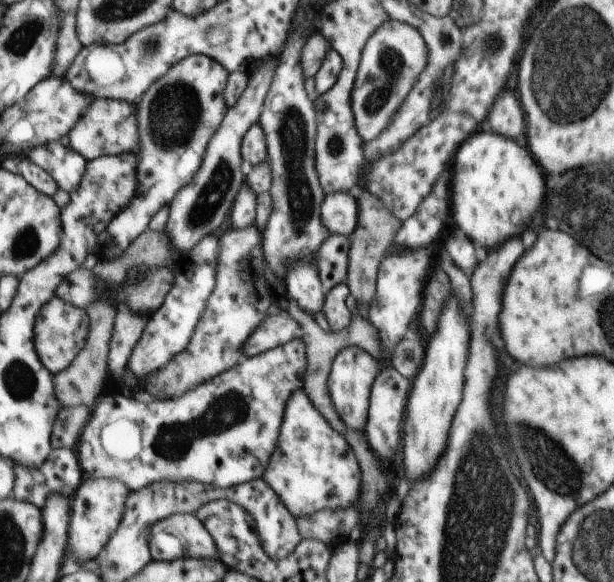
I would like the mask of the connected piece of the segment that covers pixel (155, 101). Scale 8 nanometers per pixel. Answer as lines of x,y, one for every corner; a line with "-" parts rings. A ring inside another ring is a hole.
191,54
173,65
172,69
163,78
157,79
136,105
137,127
140,128
135,167
137,191
127,207
121,209
119,215
113,217
113,223
105,229
113,247
117,247
117,250
103,253
109,259
121,255
125,247
149,227
151,217
164,205
169,205
179,191
191,183
203,161
205,147
211,144
213,135
227,115
223,89
229,73
223,65
207,55

